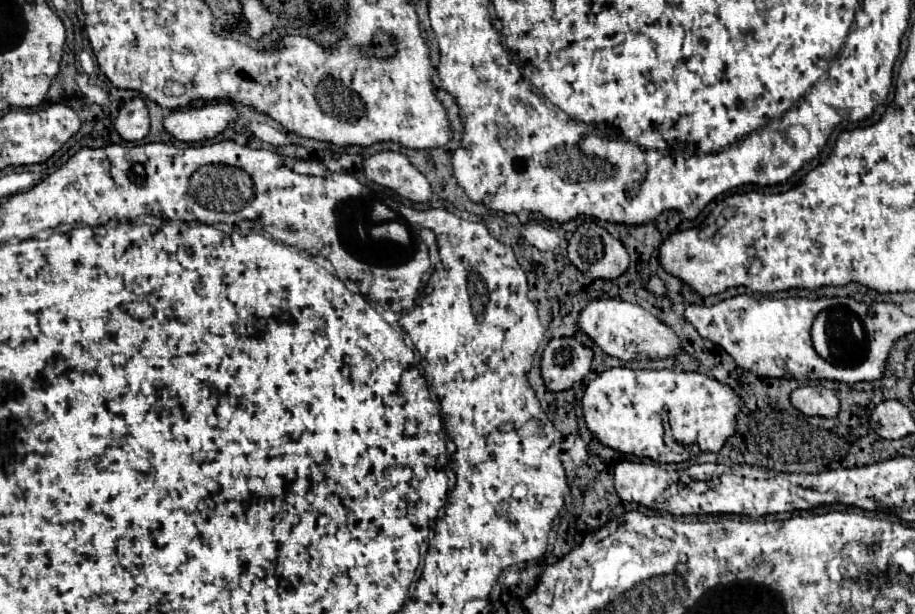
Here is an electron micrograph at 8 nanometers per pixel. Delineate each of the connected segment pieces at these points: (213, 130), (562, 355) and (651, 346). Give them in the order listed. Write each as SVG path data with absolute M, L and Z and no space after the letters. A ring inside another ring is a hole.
M219 102L203 108L171 112L165 118L165 130L183 142L203 142L223 132L233 120L237 120L233 106Z
M555 338L541 356L541 372L545 386L553 392L569 390L591 370L593 350L575 338Z
M595 300L579 316L579 330L595 340L605 354L615 356L623 362L635 360L639 354L645 354L653 360L663 360L681 352L681 340L671 326L661 322L649 310L639 304L623 300Z

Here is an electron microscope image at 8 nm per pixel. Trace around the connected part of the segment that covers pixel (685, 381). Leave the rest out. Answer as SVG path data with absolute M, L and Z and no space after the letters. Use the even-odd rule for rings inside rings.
M611 368L585 388L583 416L587 428L603 446L623 454L651 458L659 464L679 464L697 452L719 452L737 434L735 420L741 396L727 384L699 372ZM697 446L697 448L691 448Z

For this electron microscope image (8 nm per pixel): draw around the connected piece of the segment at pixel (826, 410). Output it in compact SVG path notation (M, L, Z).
M801 386L791 394L791 404L805 416L837 416L839 398L823 386Z

